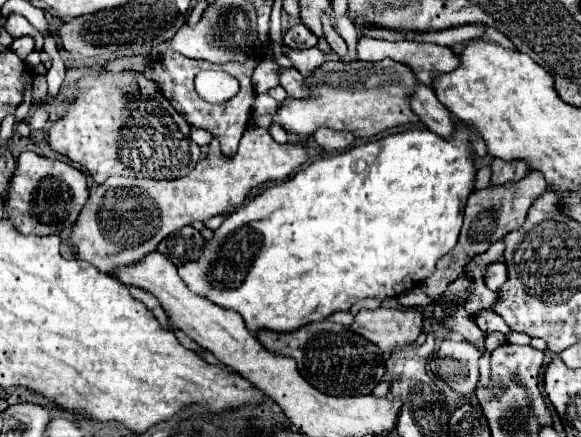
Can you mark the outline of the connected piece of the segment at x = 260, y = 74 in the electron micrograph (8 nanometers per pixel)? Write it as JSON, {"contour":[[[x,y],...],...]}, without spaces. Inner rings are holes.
{"contour":[[[261,61],[253,73],[253,85],[257,93],[267,93],[271,87],[279,85],[279,75],[281,75],[281,67],[273,61]]]}

